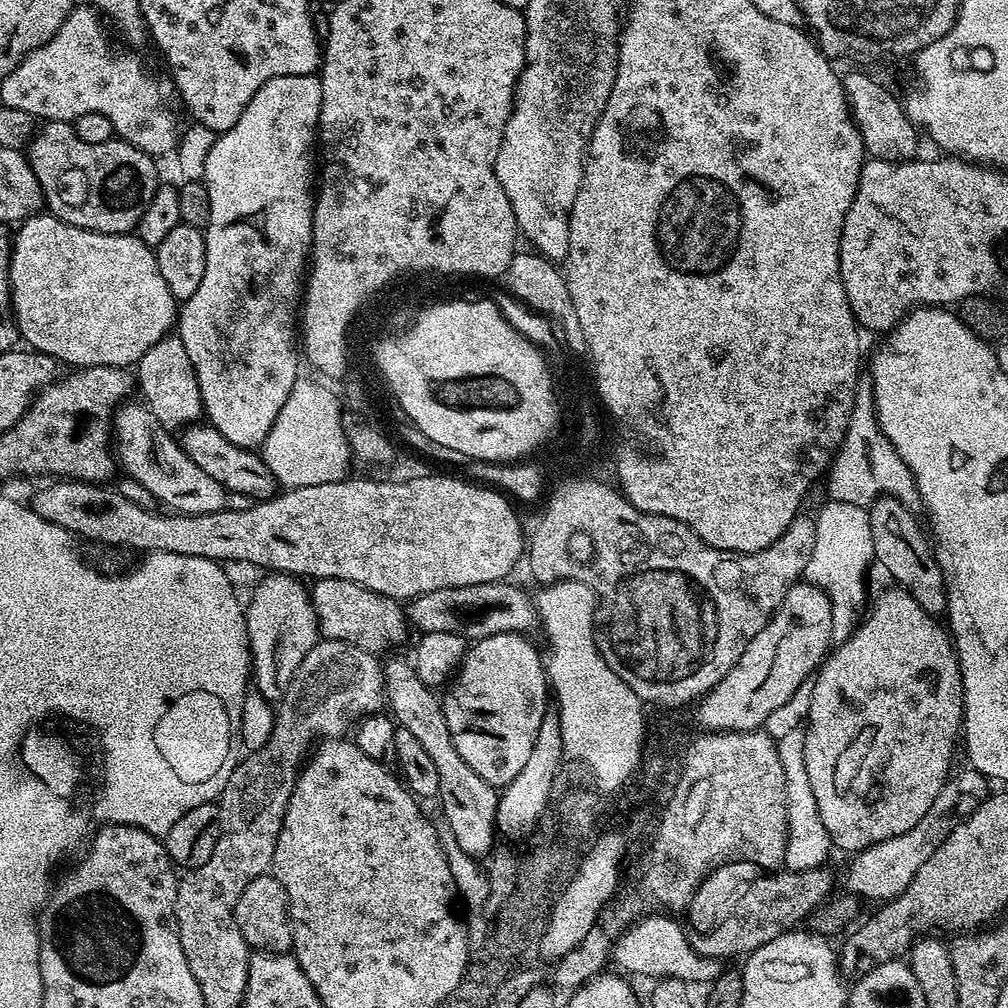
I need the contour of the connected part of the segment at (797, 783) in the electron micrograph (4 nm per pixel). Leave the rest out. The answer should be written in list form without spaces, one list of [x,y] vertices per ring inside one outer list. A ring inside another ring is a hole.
[[[792,728],[776,740],[778,758],[782,760],[782,774],[786,778],[786,814],[788,815],[788,845],[784,864],[793,872],[805,872],[819,868],[825,863],[828,851],[834,845],[828,836],[826,826],[818,814],[818,802],[814,802],[814,790],[810,786],[810,774],[806,774],[806,754],[804,753],[804,728]]]

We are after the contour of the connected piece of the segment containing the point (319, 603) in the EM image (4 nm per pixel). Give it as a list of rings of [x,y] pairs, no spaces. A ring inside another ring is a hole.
[[[342,578],[316,580],[313,585],[310,593],[317,621],[320,623],[321,637],[341,640],[367,652],[379,653],[383,644],[400,644],[410,633],[406,608],[399,600],[371,592]]]

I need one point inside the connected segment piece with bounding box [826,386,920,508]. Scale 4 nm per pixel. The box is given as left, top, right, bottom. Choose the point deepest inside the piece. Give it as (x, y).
(867, 466)

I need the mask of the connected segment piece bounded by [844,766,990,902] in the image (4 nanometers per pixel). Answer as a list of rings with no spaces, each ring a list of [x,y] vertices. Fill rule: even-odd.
[[[971,766],[965,769],[965,772],[957,771],[949,775],[942,790],[938,790],[938,798],[934,798],[934,803],[930,810],[926,810],[926,815],[918,822],[918,826],[910,826],[906,834],[898,834],[894,838],[886,838],[874,846],[863,848],[849,859],[852,861],[848,864],[844,884],[854,895],[861,896],[864,900],[876,900],[875,902],[887,902],[901,896],[906,886],[910,886],[914,874],[918,874],[922,862],[926,862],[926,858],[930,858],[930,854],[934,854],[934,850],[942,846],[950,830],[954,830],[954,826],[958,826],[971,812],[978,810],[981,802],[990,795],[990,781]]]

